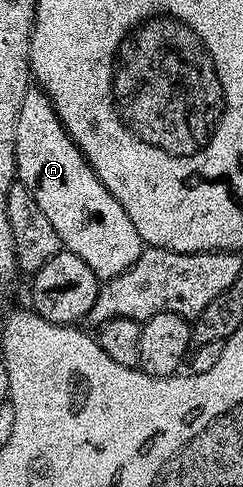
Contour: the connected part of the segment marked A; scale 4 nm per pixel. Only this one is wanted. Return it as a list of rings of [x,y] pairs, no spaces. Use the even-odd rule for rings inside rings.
[[[42,90],[27,91],[25,102],[21,102],[21,114],[17,122],[17,170],[19,171],[18,183],[26,186],[33,194],[33,198],[37,198],[37,206],[41,206],[45,218],[53,222],[53,230],[57,230],[64,249],[84,260],[95,271],[100,281],[113,279],[117,274],[129,270],[133,262],[137,262],[145,245],[137,234],[129,214],[121,206],[121,202],[117,202],[117,198],[109,194],[101,178],[97,178],[90,162],[83,157],[83,151],[75,145],[75,140],[59,121],[55,105]]]

